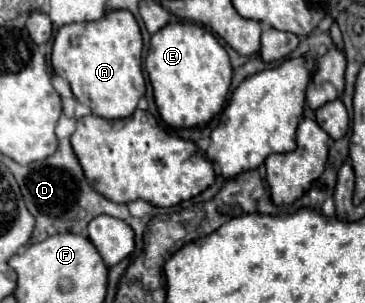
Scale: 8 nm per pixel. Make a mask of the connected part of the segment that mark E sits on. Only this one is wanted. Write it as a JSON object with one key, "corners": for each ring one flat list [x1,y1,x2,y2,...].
{"corners":[[170,23,158,33,152,35,150,51,146,57,146,71,154,91,154,103,158,113,166,125,172,129,194,129,206,127,222,109,232,83,232,65,226,49,218,43,218,39,204,27,196,23]]}

